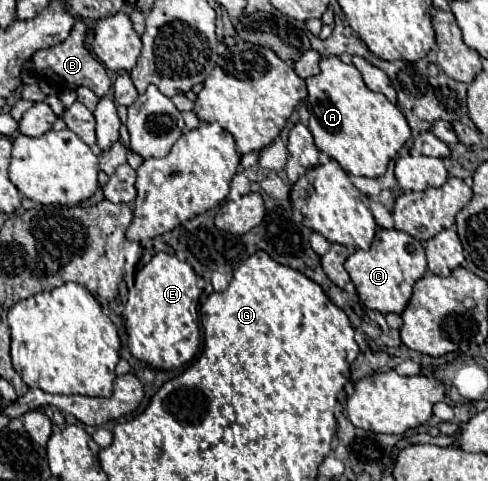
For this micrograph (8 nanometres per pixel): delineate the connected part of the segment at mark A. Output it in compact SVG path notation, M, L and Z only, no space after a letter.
M337 56L321 58L321 72L305 80L309 104L309 130L315 146L341 164L353 176L383 176L391 158L411 136L411 128L403 112L391 104L381 92L373 92L363 84L361 72L353 64L341 62Z

